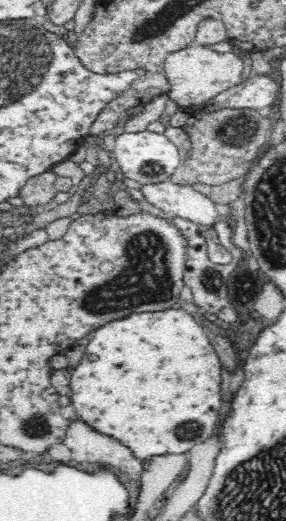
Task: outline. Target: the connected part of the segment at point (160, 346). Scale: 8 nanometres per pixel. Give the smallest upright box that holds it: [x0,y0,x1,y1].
[69,309,221,459]

